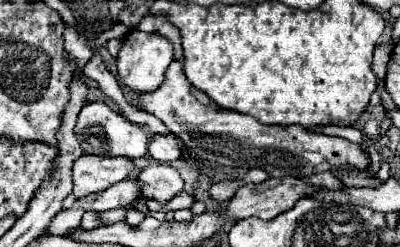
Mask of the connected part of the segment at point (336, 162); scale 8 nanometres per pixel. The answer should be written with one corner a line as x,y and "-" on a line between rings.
172,61
166,79
164,91
154,91
140,95
136,105
142,111
156,115
170,133
174,133
188,151
196,153
198,159
214,165
214,167
238,167
238,169
264,169
270,177
308,177
322,171
336,171
346,169
348,165
364,171
370,165
370,155
362,145
350,143
342,137
330,137
322,133
314,133
300,125
292,127
276,127
276,125
262,125
258,119
242,113
234,113
222,107
210,107
198,103
190,95
190,83
182,71
182,63

